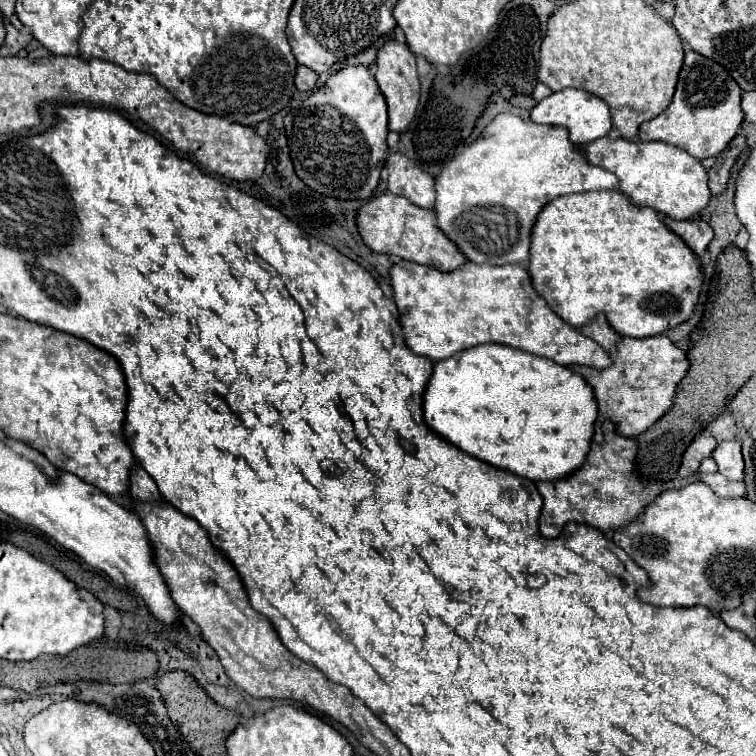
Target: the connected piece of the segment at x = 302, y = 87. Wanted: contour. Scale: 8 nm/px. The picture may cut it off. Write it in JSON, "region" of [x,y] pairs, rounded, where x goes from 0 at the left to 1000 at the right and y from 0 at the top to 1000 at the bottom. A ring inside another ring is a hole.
{"region":[[[399,86],[394,89],[392,104],[389,104],[394,120],[399,120],[399,123],[410,123],[410,120],[415,120],[415,118],[418,118],[418,107],[421,107],[421,99],[418,99],[415,94],[410,94],[410,91],[399,89]]]}

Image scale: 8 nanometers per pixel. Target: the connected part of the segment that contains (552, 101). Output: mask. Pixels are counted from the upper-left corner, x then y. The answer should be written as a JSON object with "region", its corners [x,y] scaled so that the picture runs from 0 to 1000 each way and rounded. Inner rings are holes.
{"region":[[[743,118],[743,120],[730,123],[728,128],[712,134],[706,139],[706,144],[701,147],[701,155],[706,163],[749,168],[754,173],[757,189],[762,189],[762,192],[778,192],[791,181],[807,179],[807,173],[810,173],[804,139],[796,131],[791,131],[788,126],[770,120],[770,118]]]}

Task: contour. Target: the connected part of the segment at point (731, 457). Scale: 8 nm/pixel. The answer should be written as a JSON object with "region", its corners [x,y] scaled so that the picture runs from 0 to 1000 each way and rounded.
{"region":[[[955,583],[944,594],[942,607],[950,612],[950,623],[958,631],[966,636],[984,636],[984,607],[976,583]]]}

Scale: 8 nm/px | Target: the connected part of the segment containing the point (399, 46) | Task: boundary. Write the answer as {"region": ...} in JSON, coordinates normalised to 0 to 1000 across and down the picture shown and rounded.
{"region":[[[516,52],[503,67],[500,67],[500,94],[497,94],[497,107],[503,112],[503,120],[511,128],[513,136],[513,165],[521,176],[532,179],[540,165],[545,163],[548,152],[550,152],[550,142],[556,134],[556,107],[553,107],[553,97],[550,97],[550,75],[540,67],[537,57],[526,57],[521,52]]]}

